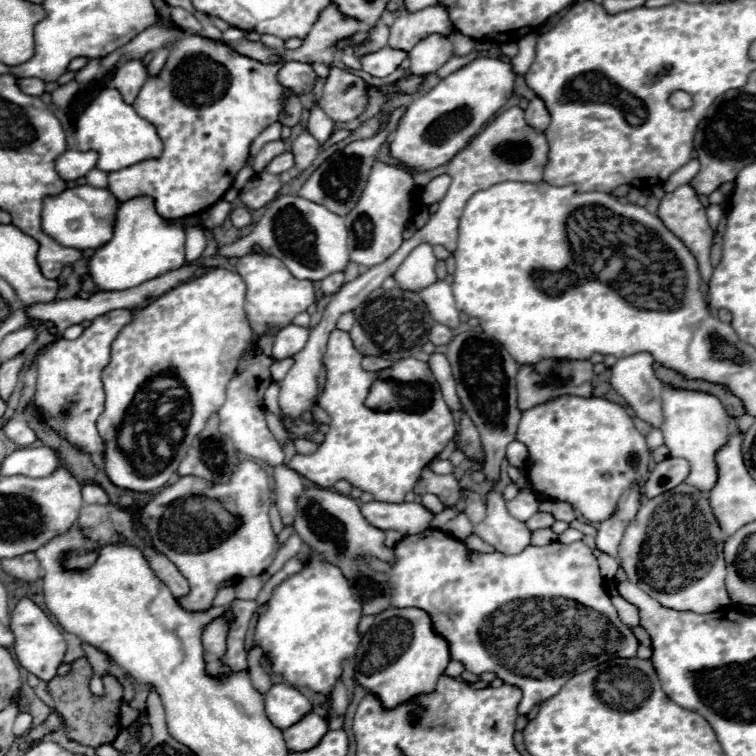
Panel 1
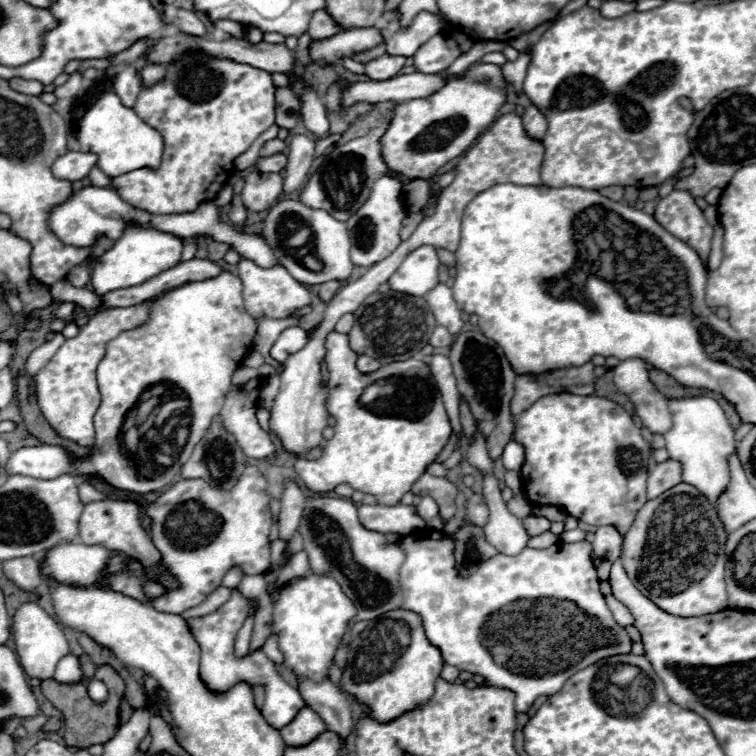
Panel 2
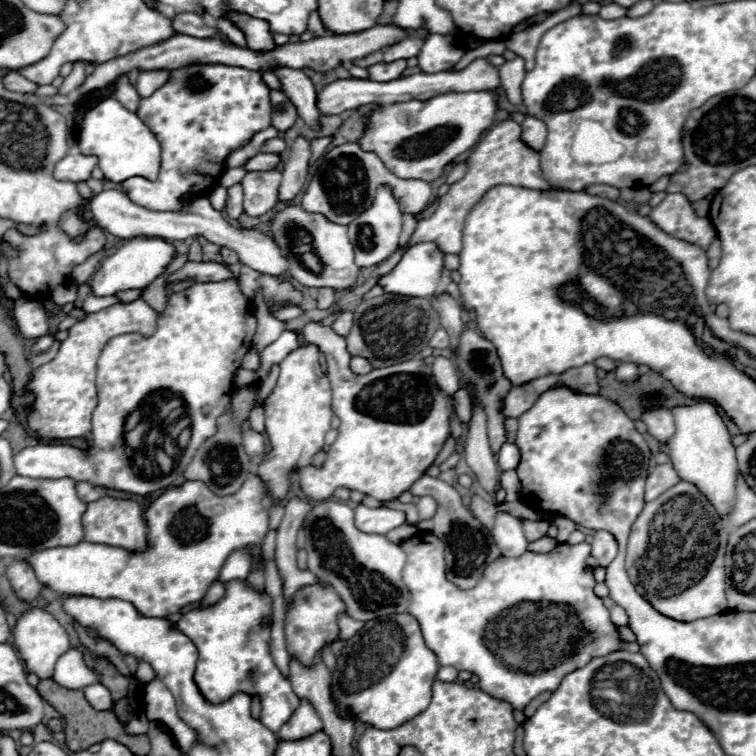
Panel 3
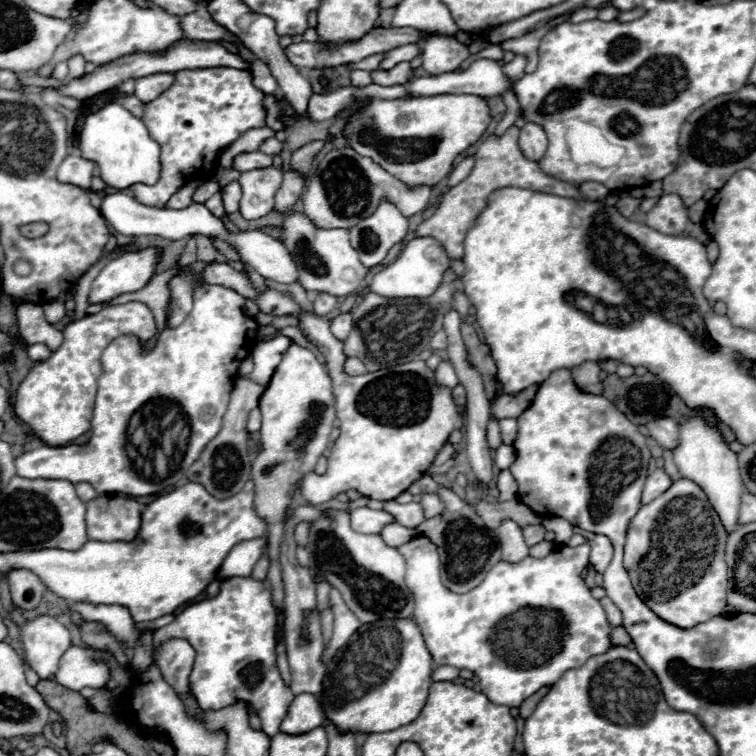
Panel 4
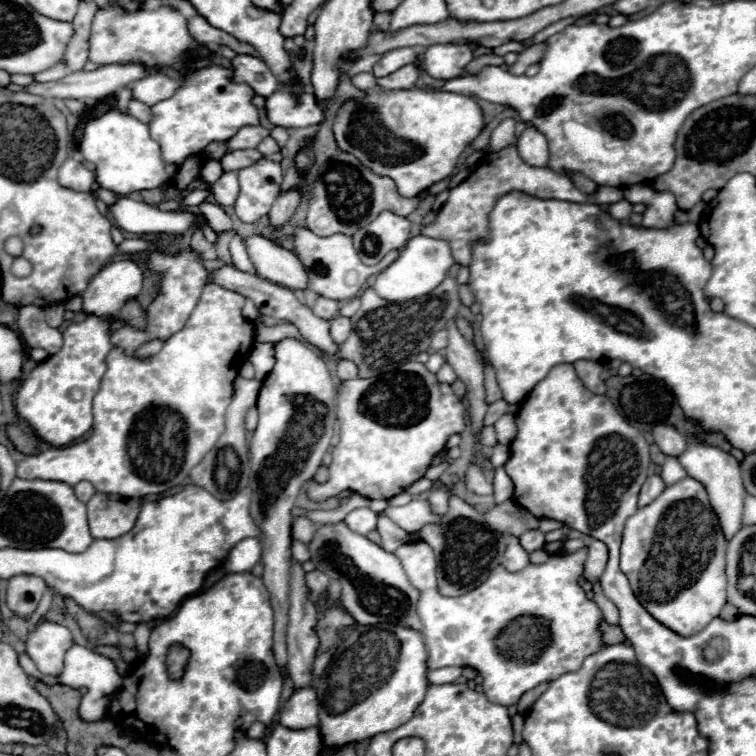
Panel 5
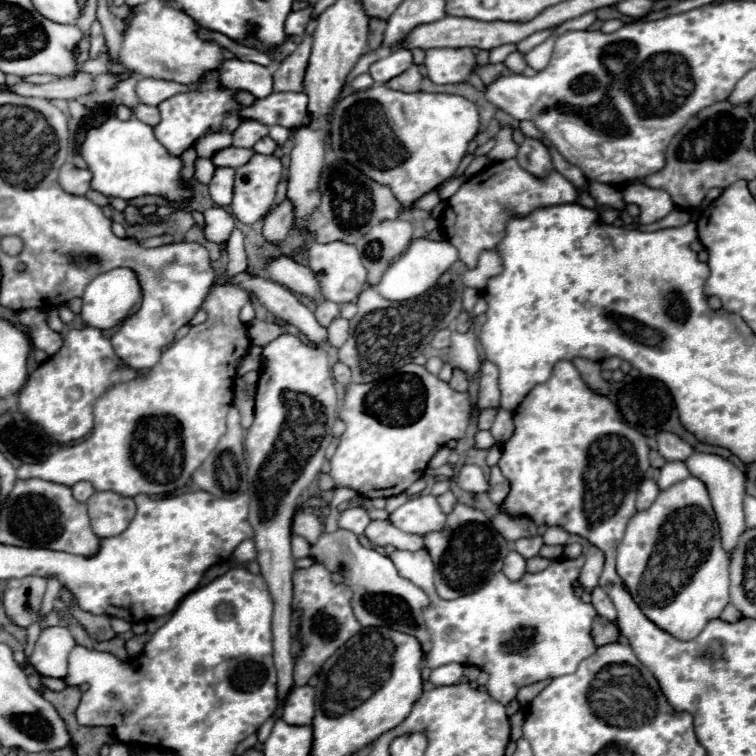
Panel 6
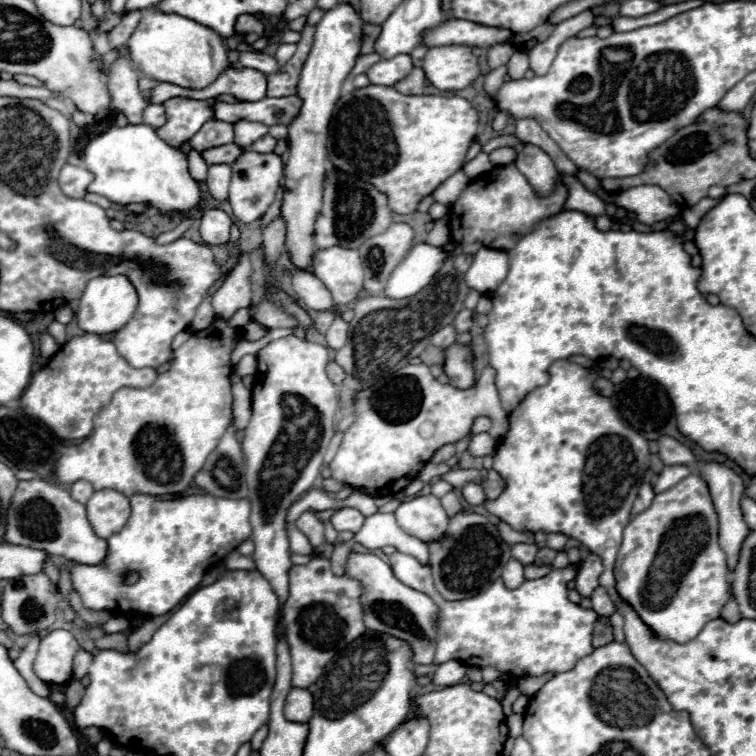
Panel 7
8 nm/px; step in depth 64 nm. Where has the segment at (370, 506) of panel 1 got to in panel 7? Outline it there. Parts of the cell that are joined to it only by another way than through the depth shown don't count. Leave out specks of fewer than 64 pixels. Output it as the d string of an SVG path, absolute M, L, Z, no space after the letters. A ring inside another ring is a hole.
M340 508L334 516L332 516L332 524L338 532L342 530L350 530L350 532L358 532L364 524L364 516L356 510L356 508Z

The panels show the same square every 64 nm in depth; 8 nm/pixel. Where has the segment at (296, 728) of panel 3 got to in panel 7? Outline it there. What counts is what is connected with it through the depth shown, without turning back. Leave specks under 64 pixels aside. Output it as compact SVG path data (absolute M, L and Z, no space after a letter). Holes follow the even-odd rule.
M292 688L286 706L284 706L284 718L290 722L308 722L312 718L312 694L304 688Z

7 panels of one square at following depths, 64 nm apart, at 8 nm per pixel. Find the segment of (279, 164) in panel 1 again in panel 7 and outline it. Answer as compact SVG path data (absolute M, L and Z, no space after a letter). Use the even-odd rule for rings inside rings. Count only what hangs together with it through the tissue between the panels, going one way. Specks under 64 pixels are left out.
M226 144L226 146L218 146L218 148L210 148L210 150L202 152L202 156L208 164L234 164L242 154L244 154L244 150L236 144Z

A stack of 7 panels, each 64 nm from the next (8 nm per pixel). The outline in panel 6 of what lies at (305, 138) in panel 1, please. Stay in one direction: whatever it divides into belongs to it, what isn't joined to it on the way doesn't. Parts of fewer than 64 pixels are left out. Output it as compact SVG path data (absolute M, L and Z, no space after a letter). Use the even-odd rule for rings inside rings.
M284 198L282 204L278 204L274 210L270 210L264 218L264 238L274 244L282 244L288 230L294 224L294 204Z

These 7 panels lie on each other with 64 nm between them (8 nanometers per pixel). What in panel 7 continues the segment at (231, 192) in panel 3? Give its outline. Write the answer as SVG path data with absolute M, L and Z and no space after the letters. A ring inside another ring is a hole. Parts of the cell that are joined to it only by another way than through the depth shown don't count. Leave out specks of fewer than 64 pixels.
M216 164L210 166L208 170L208 190L210 196L218 202L226 202L228 200L228 186L230 186L230 176L232 176L232 168L228 164Z

